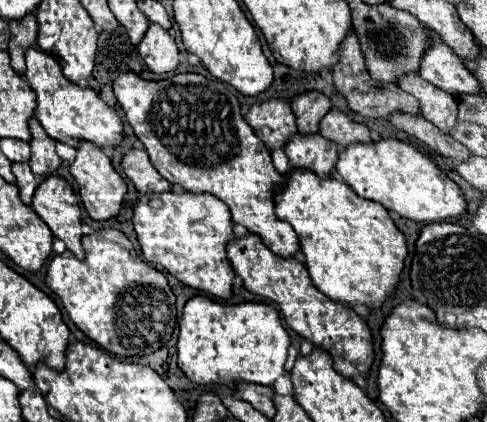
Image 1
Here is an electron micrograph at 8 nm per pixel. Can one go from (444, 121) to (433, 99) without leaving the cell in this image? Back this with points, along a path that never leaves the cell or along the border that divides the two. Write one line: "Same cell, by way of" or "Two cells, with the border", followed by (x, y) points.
Same cell, by way of (436, 110)

